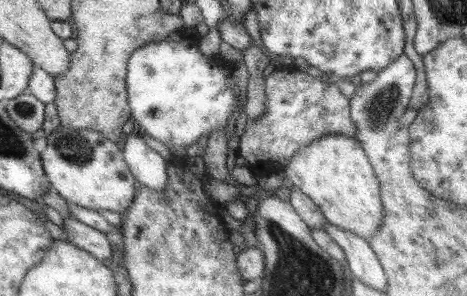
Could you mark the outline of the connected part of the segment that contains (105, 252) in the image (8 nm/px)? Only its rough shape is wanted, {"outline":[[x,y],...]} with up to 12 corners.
{"outline":[[64,217],[69,243],[100,260],[111,258],[105,232],[74,217]]}

